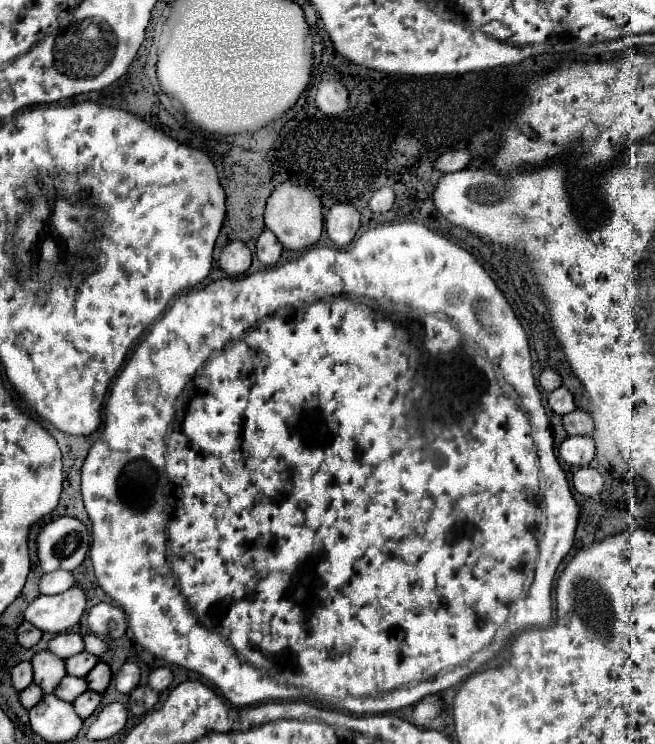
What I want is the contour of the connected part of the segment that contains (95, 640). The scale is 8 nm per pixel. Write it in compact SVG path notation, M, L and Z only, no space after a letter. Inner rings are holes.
M87 634L87 636L83 636L83 640L85 640L85 650L95 654L95 656L101 656L107 650L107 646L109 646L103 638L99 638L95 634Z

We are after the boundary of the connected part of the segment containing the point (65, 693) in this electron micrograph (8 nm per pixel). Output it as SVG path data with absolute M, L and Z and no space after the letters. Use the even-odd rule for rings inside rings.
M65 676L59 686L55 688L55 694L65 702L75 702L77 696L81 696L87 690L87 680L77 676Z

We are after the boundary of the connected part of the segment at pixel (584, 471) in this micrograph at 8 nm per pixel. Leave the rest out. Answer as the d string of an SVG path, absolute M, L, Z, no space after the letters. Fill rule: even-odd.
M579 468L573 474L573 486L583 496L595 496L603 488L603 478L595 468Z

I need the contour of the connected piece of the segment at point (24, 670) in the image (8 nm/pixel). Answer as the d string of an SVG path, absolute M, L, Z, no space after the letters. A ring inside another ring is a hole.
M19 662L11 670L11 680L13 680L13 686L17 690L25 690L33 682L33 666L31 666L31 662Z

